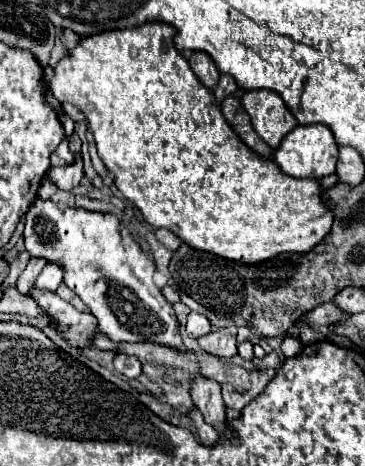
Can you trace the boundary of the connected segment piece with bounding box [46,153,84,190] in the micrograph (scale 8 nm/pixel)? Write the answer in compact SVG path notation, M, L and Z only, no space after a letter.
M78 153L75 155L74 164L50 168L46 176L48 176L60 190L72 190L74 186L80 184L82 174L84 174L84 172L82 172L82 157L81 154Z

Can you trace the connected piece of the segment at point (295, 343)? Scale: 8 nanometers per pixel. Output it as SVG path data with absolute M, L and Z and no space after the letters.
M286 336L284 342L282 342L282 346L280 346L280 350L282 350L282 354L286 358L296 356L300 352L300 348L302 348L302 342L300 342L300 338L294 338L294 336Z

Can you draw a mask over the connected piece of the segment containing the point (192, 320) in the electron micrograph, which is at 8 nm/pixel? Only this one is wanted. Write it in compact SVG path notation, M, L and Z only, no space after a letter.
M190 312L188 314L188 322L186 322L186 334L190 336L190 338L200 338L200 336L204 336L204 334L208 334L210 332L210 322L208 322L208 318L206 316L202 316L202 314L198 314L198 312Z

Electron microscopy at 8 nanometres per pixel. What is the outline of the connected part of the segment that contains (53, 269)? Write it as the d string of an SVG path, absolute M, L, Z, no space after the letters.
M46 264L44 266L44 288L46 290L56 290L58 284L62 282L62 268L56 264Z

